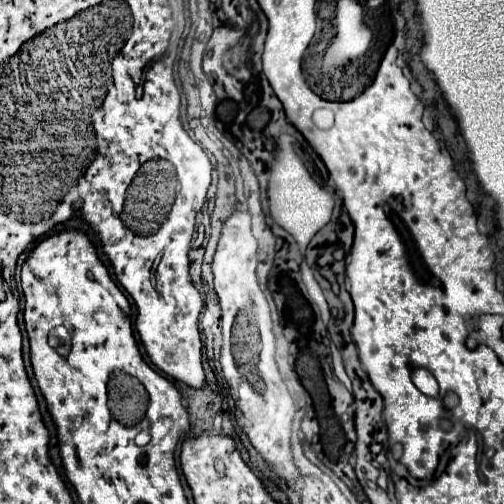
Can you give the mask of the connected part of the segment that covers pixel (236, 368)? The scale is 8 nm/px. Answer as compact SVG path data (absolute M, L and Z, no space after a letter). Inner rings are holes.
M235 211L223 225L223 235L213 259L215 293L221 305L223 325L221 367L229 383L231 397L235 399L237 423L265 463L287 481L289 489L299 491L303 477L291 455L291 421L295 415L295 403L275 363L275 337L271 331L269 305L259 289L255 267L257 241L251 233L251 215L247 211Z

